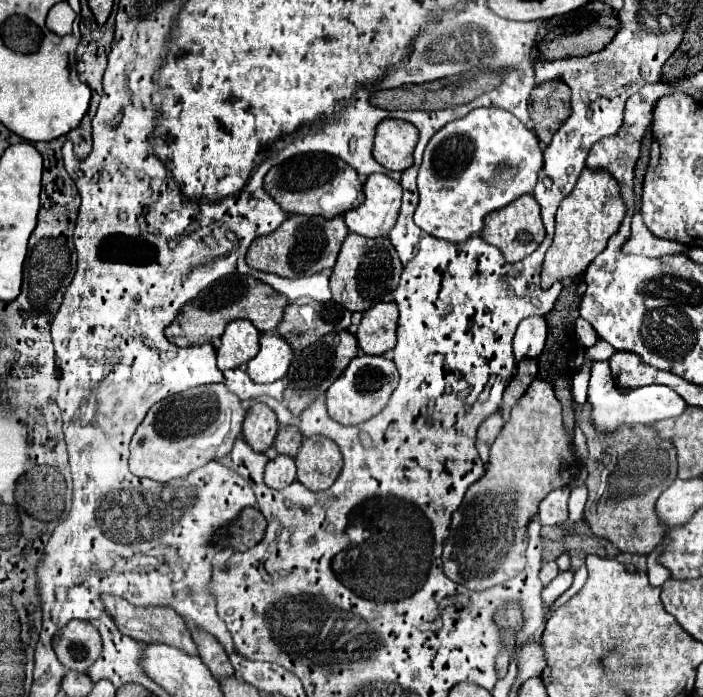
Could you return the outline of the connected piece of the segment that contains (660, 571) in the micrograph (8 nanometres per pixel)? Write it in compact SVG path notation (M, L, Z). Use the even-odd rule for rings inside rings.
M660 548L648 556L648 578L652 586L662 586L670 578L668 570L664 570L664 566L658 564L658 556L660 556Z

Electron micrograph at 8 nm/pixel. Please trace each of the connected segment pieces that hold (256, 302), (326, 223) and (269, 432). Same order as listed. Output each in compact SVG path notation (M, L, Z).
M228 276L214 282L196 298L186 302L180 314L164 330L164 336L176 346L204 344L214 338L220 338L226 324L232 320L250 320L260 332L270 332L276 330L276 326L280 324L286 304L288 300L282 294L252 276Z
M290 216L276 232L256 238L246 254L246 264L250 268L272 272L282 278L298 278L300 274L316 274L328 268L334 268L336 256L344 238L348 236L348 228L342 216L332 220L320 216Z
M254 404L246 418L244 418L244 426L242 426L242 434L244 440L252 446L252 450L256 452L266 452L276 434L278 434L278 422L276 422L276 414L272 414L272 410L264 404Z

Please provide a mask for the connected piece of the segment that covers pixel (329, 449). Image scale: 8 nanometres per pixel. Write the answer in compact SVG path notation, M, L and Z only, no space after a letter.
M324 436L306 438L294 460L298 482L312 492L328 490L342 470L342 454L338 446Z

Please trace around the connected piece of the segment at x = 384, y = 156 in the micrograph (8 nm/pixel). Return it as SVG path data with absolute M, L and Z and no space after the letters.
M384 120L376 128L374 158L388 170L406 170L414 164L418 128L406 120Z

